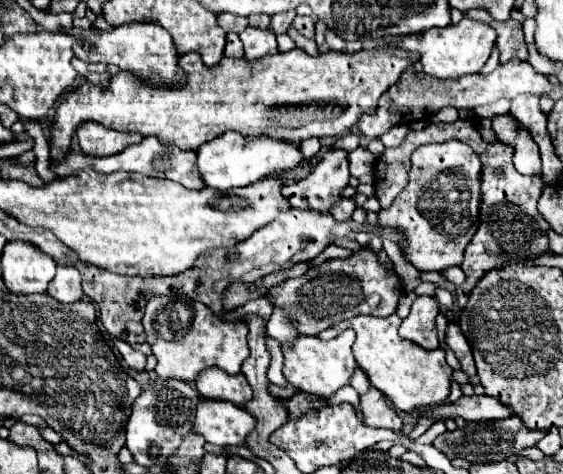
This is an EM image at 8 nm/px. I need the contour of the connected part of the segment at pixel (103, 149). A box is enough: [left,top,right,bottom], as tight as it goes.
[77,123,143,157]

